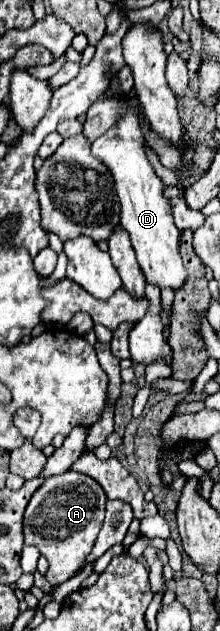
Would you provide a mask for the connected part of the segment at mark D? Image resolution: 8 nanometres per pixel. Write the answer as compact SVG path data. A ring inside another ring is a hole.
M138 106L128 108L126 114L114 124L110 130L106 130L94 144L92 154L100 158L112 172L116 180L116 192L122 204L122 228L128 230L132 248L136 252L136 260L140 264L140 270L146 278L146 282L158 286L158 288L170 288L178 292L184 286L184 280L188 278L188 270L182 264L182 258L178 254L178 238L180 230L174 226L172 220L172 208L168 204L168 198L162 196L162 190L166 188L162 180L154 174L152 164L146 158L144 152L144 138L142 128L138 122Z

